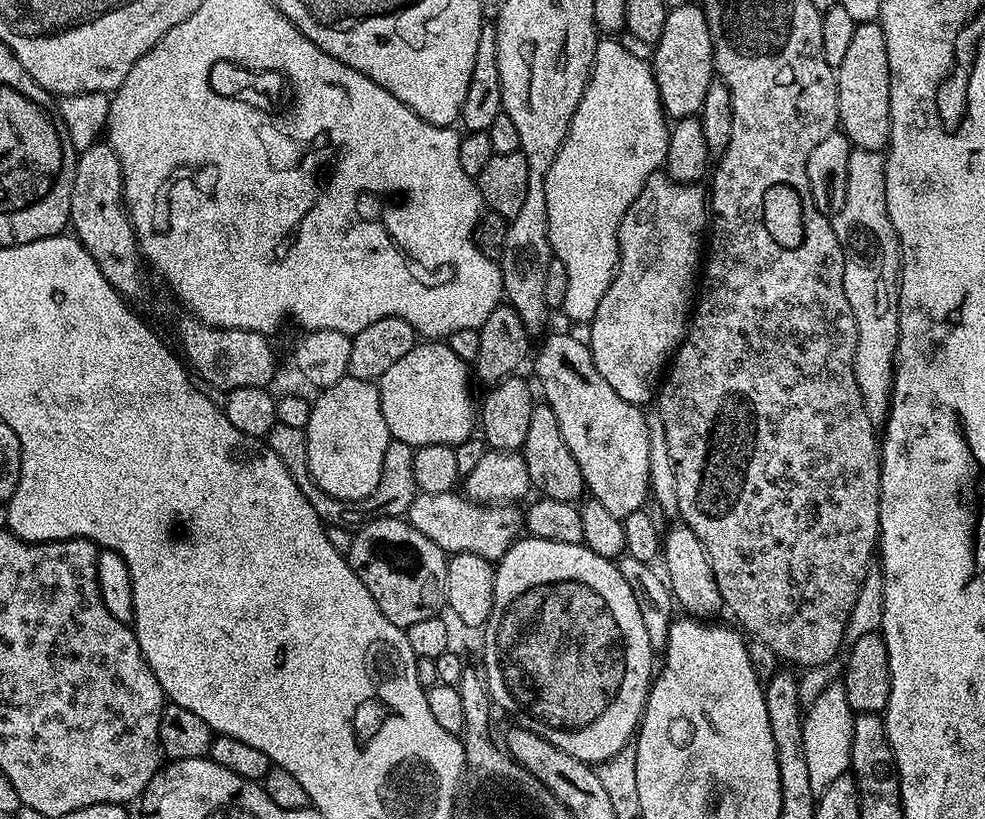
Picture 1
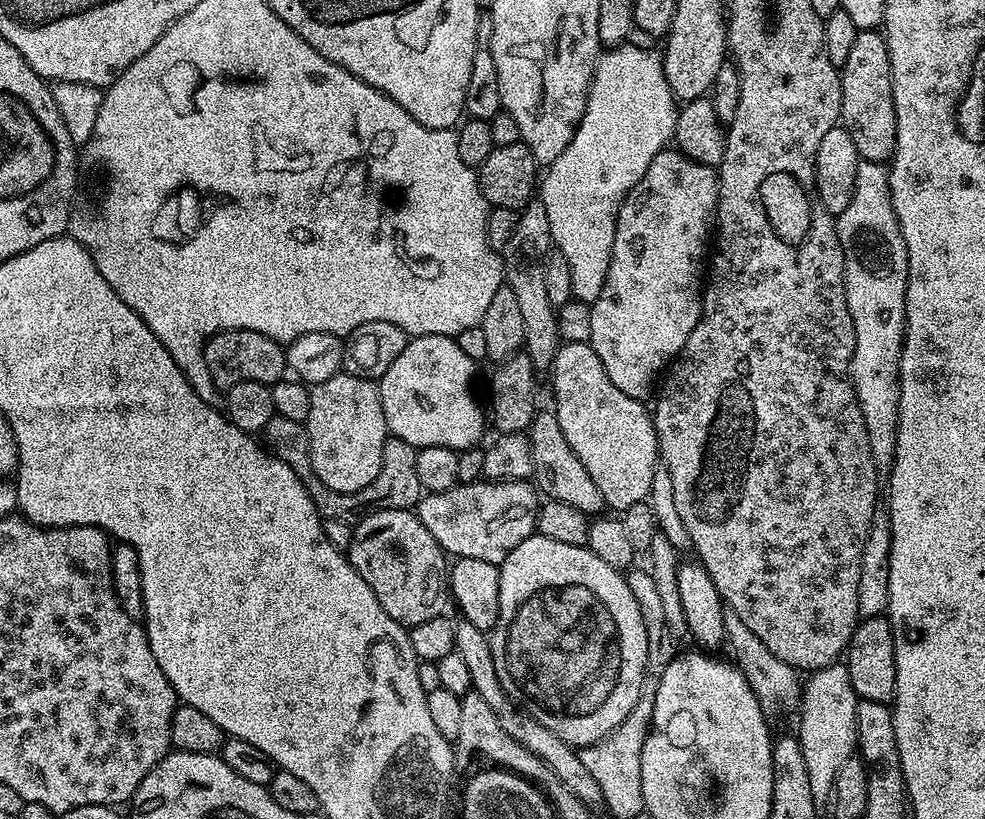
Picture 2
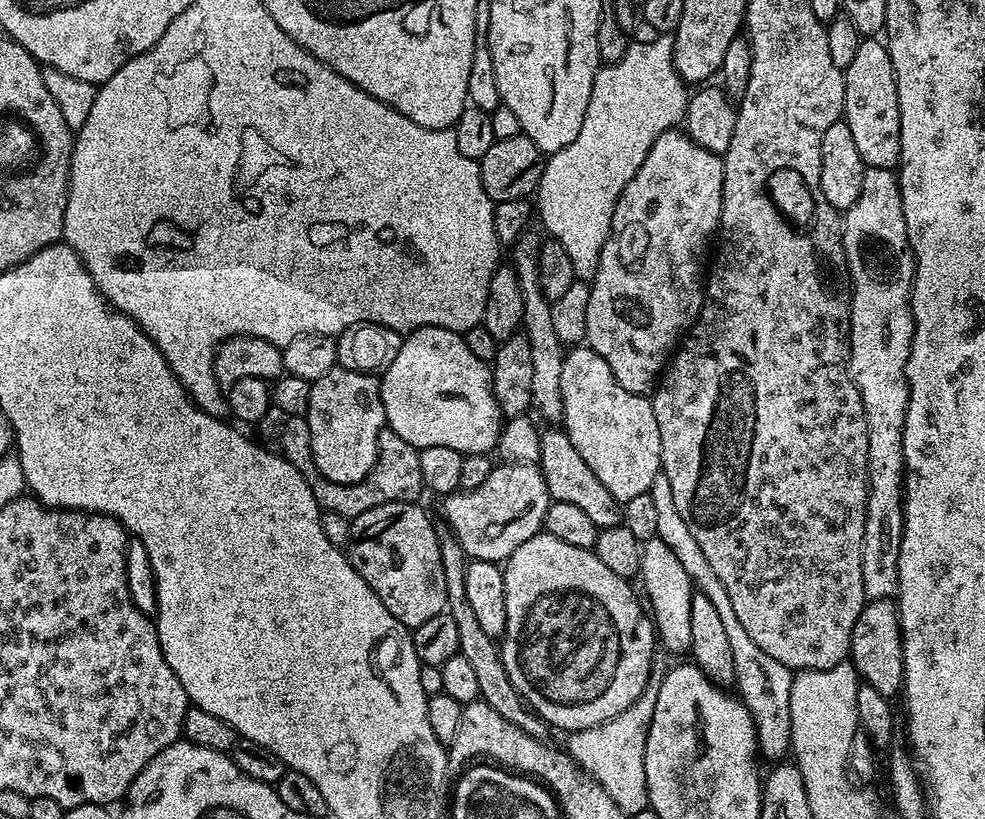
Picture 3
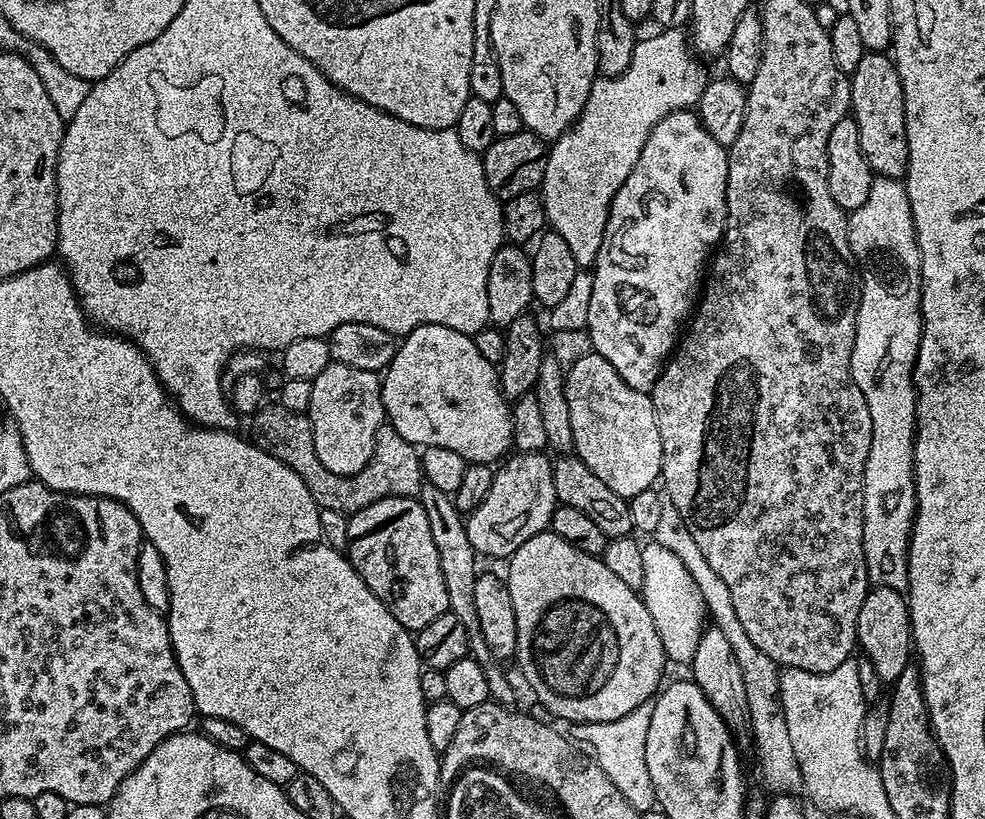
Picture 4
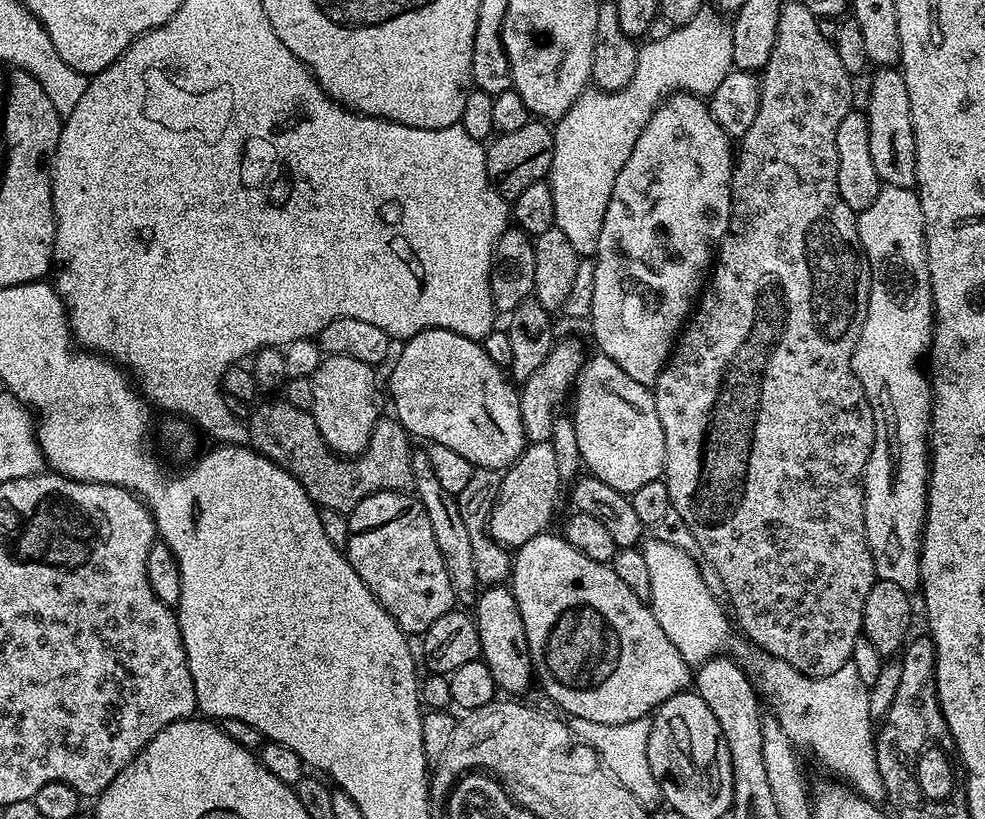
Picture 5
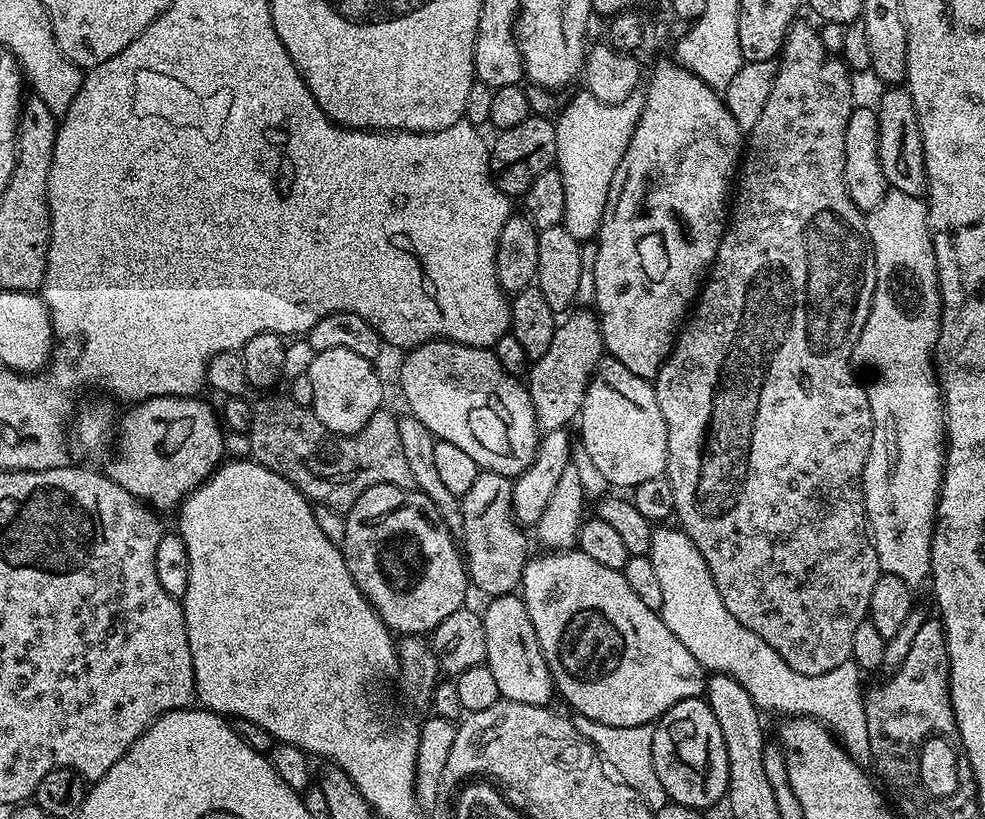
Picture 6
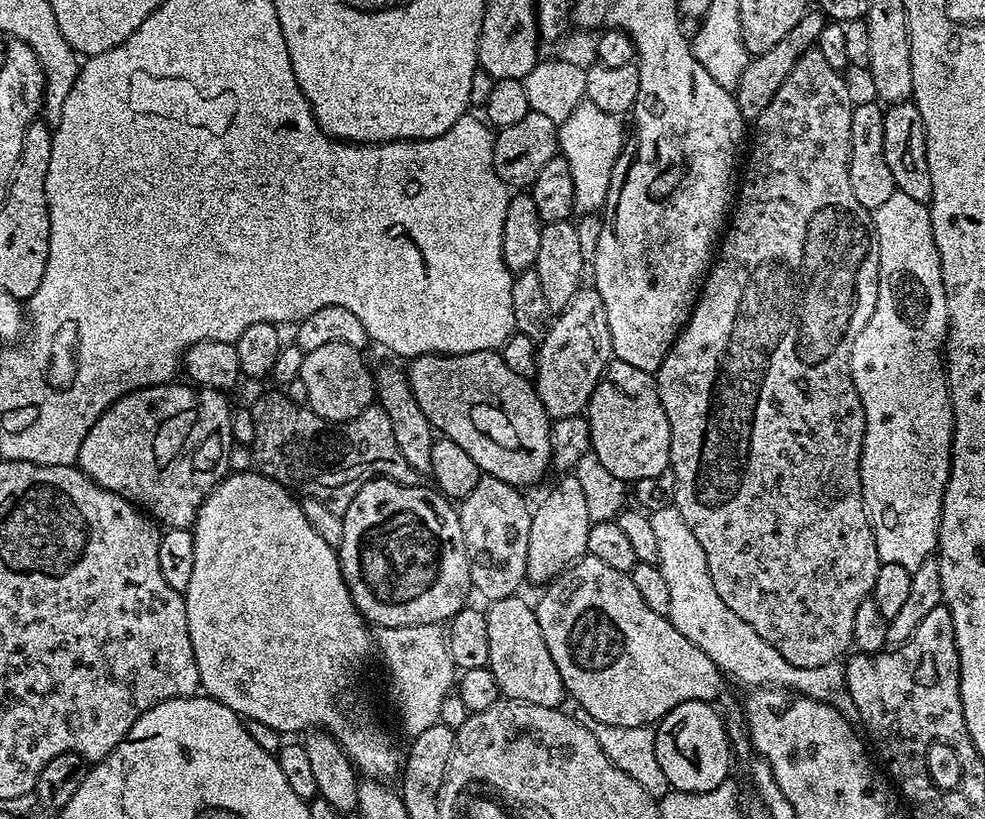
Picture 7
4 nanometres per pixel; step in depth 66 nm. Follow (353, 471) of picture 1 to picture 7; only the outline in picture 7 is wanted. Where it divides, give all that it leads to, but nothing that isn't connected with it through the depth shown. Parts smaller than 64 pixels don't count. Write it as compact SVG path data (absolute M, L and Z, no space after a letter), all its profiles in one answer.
M330 342L304 354L299 377L306 382L307 407L323 418L342 424L352 420L362 410L374 404L374 372L363 360L361 349L346 346L346 342Z

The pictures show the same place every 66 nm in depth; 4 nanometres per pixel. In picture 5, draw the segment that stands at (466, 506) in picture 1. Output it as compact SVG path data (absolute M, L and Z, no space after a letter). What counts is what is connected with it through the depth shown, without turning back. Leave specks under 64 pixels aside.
M528 444L523 454L503 473L496 505L488 515L488 535L509 550L520 548L530 542L530 538L541 535L552 520L560 486L562 479L550 444Z

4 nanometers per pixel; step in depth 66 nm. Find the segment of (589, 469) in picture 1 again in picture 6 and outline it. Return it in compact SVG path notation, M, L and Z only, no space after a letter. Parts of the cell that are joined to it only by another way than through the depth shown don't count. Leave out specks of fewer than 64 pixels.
M608 358L601 363L592 376L590 386L586 390L586 398L580 407L580 415L578 417L578 425L580 424L580 440L578 436L578 444L584 447L584 452L588 455L590 463L596 467L596 472L608 484L613 484L613 489L631 490L637 488L642 482L650 482L650 478L658 478L665 475L668 467L668 435L666 434L666 422L662 418L662 410L658 410L658 398L656 397L655 387L649 381L638 378L638 374L630 374L630 370L626 370L626 366L622 366L622 362Z

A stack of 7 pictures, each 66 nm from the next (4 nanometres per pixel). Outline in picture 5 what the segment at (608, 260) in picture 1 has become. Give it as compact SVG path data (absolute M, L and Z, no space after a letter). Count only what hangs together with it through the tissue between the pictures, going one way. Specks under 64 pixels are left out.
M702 10L689 24L673 27L671 30L668 30L672 32L666 33L665 36L658 37L657 40L649 39L647 42L644 42L649 42L649 44L641 43L638 48L638 66L634 70L634 78L630 78L630 83L622 90L618 90L617 92L603 92L601 88L589 86L585 88L584 93L576 99L574 106L570 106L570 110L568 110L560 120L555 121L553 127L553 136L555 138L554 158L552 159L551 170L548 175L551 193L554 194L555 227L558 227L566 234L566 238L570 240L570 246L574 246L574 250L581 258L591 257L596 251L596 247L598 246L598 234L602 234L602 222L606 218L606 206L610 206L610 194L614 190L614 182L618 178L622 166L626 166L626 158L630 158L630 154L634 150L634 142L638 142L642 130L650 122L652 113L655 112L669 96L677 92L690 92L693 96L701 98L711 97L712 92L718 90L718 85L722 82L722 78L726 78L726 74L730 74L734 70L732 63L734 42L732 41L732 29L729 21L725 19L719 11L708 11L709 10Z

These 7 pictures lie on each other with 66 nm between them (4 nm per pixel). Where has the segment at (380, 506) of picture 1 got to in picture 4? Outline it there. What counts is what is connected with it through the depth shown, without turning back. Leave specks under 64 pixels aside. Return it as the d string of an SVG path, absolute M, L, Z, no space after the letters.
M272 402L258 409L250 423L251 439L263 452L290 466L290 470L294 470L294 474L306 482L306 490L310 490L320 509L351 514L382 498L419 497L420 485L424 480L424 472L420 469L420 452L417 445L406 442L406 438L402 438L402 434L398 434L398 430L394 430L387 422L380 425L370 462L366 462L366 466L362 466L362 470L353 476L330 474L330 470L318 462L318 454L314 450L314 434L305 413L286 410L278 402Z

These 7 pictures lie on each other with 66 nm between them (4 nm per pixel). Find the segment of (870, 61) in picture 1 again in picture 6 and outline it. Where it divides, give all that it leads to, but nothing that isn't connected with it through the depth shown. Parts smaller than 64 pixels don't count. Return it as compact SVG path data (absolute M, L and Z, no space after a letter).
M892 86L880 96L878 103L878 158L882 162L882 174L886 174L889 189L902 194L923 197L928 191L928 175L924 161L922 130L918 126L918 114L914 110L912 95L907 87Z

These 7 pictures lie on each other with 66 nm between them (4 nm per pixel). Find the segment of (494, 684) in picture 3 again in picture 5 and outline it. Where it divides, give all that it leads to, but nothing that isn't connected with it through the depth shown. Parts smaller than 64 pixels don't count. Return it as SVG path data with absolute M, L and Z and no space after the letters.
M416 450L412 454L412 488L417 500L422 502L426 510L426 518L430 518L430 530L434 530L434 542L438 542L438 550L442 554L442 562L446 562L446 574L450 574L450 586L453 597L464 606L475 605L478 595L478 581L474 570L474 546L470 542L470 530L466 530L466 522L458 510L458 502L438 483L430 467L427 451Z

